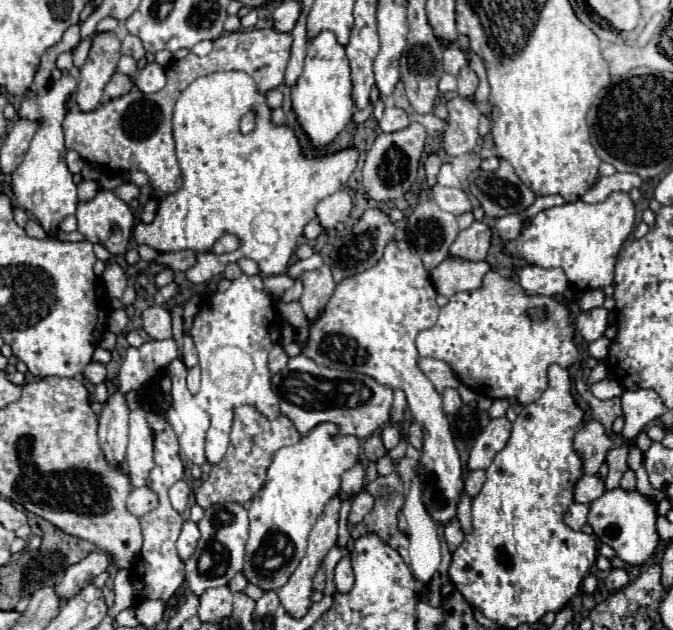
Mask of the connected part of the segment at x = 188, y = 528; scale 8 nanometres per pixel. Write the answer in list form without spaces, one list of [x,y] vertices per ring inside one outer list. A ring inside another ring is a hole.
[[[184,522],[184,528],[180,532],[180,538],[176,542],[176,550],[178,550],[178,556],[180,560],[188,560],[192,554],[194,554],[194,548],[198,544],[198,538],[200,538],[200,532],[198,532],[198,526],[194,522]]]

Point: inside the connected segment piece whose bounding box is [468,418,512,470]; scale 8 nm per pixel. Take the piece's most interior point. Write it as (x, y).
(494, 436)

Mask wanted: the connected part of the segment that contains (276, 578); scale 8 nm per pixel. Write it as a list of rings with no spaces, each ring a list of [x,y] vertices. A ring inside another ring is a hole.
[[[332,422],[318,424],[302,436],[298,444],[284,446],[274,454],[266,484],[252,498],[252,508],[248,510],[250,536],[244,562],[248,582],[264,590],[278,590],[286,584],[306,552],[306,540],[318,514],[324,510],[326,502],[338,494],[340,476],[358,462],[358,454],[360,440],[350,434],[342,436]],[[280,534],[284,534],[284,538],[278,538]]]

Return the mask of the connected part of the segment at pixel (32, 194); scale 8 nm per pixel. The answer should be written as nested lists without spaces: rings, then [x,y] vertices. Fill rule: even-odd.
[[[64,74],[60,80],[56,80],[50,90],[44,96],[26,96],[20,104],[18,116],[30,118],[30,120],[42,120],[42,126],[36,130],[30,148],[22,160],[22,164],[12,172],[12,192],[14,204],[24,208],[26,212],[34,214],[36,220],[42,224],[42,228],[48,234],[54,234],[58,230],[58,224],[76,212],[76,184],[72,180],[70,170],[66,168],[66,146],[62,136],[62,120],[66,116],[66,100],[76,90],[76,80],[68,74]]]

